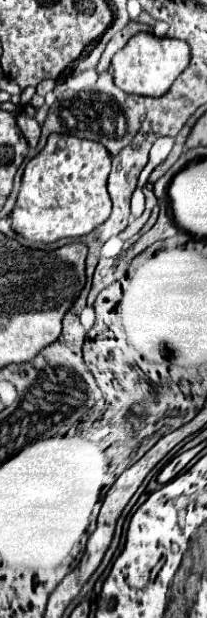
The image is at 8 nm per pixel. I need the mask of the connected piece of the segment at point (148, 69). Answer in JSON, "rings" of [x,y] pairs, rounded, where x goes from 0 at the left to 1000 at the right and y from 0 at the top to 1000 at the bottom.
{"rings":[[[662,53],[585,83],[556,86],[536,99],[556,138],[614,154],[778,157],[826,144],[836,131],[894,115],[894,108],[913,105],[913,95],[923,95],[923,86],[894,66],[816,63],[816,60],[768,63],[739,53]]]}

